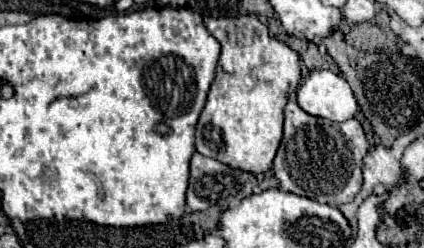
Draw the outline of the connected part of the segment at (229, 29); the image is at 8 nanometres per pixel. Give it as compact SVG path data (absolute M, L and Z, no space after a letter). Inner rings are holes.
M258 16L204 18L204 24L222 44L222 54L196 126L196 150L222 164L260 176L270 170L280 146L284 106L302 80L300 56L278 38L272 38Z

